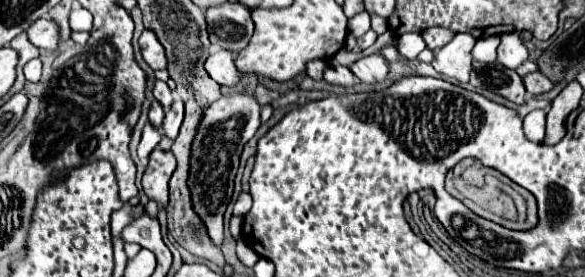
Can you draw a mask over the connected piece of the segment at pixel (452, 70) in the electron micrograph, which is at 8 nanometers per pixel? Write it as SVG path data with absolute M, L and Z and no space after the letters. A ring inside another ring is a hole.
M458 33L453 40L436 53L432 65L437 72L454 78L460 83L467 83L472 71L471 51L476 39L469 33Z

